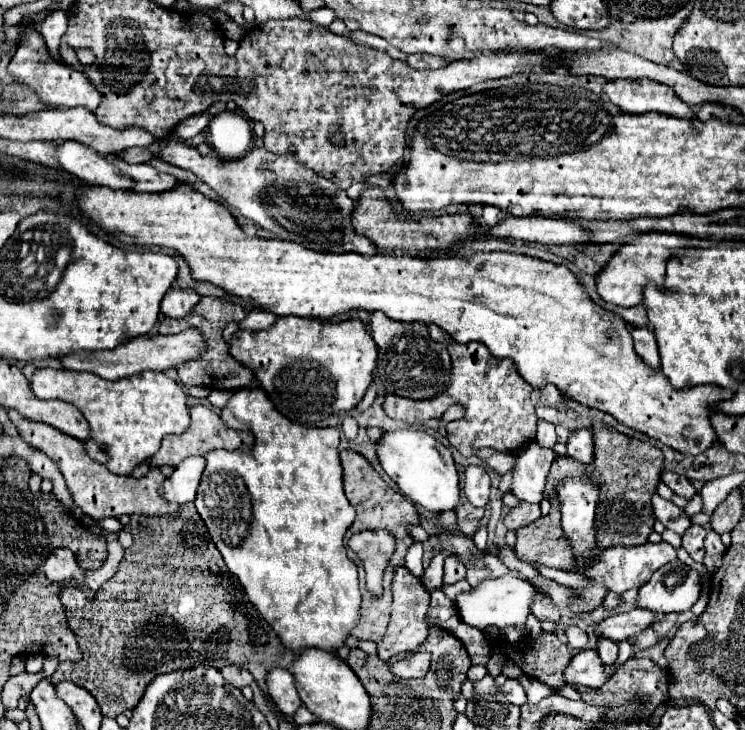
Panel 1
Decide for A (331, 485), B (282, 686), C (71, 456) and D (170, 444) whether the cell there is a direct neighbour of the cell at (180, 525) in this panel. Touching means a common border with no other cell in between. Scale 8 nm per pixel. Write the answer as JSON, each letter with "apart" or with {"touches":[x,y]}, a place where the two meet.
{"A":{"touches":[240,582]},"B":{"touches":[268,670]},"C":{"touches":[156,515]},"D":"apart"}

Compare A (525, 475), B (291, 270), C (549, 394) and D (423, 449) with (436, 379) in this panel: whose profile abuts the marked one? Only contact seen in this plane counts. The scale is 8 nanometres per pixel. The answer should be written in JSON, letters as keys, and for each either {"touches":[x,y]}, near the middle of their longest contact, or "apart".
{"A":"apart","B":{"touches":[398,320]},"C":{"touches":[449,372]},"D":"apart"}

